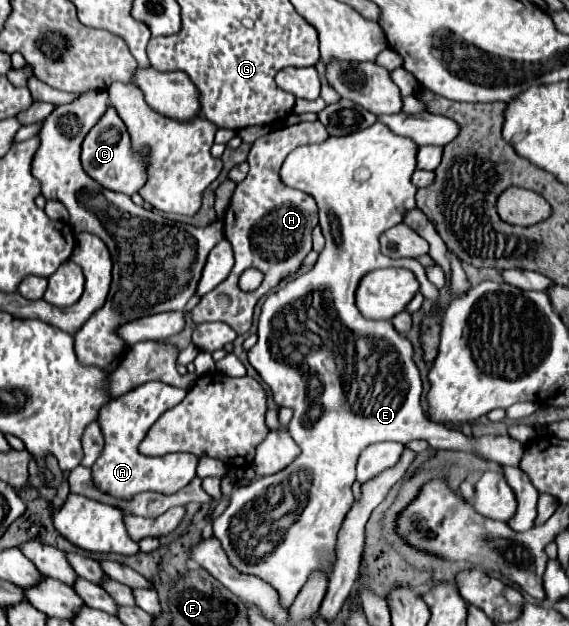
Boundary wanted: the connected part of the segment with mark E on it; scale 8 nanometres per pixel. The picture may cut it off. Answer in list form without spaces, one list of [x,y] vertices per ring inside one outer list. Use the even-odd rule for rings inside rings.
[[[374,123],[362,131],[356,131],[354,135],[328,137],[324,143],[302,145],[286,157],[280,169],[282,183],[314,197],[320,209],[320,227],[326,237],[326,247],[308,273],[292,279],[286,287],[268,295],[258,321],[258,341],[248,351],[248,361],[270,387],[274,403],[294,411],[294,417],[288,423],[288,431],[298,447],[302,447],[302,455],[290,467],[286,467],[286,471],[260,477],[252,481],[250,487],[234,489],[224,513],[214,519],[214,535],[222,543],[222,549],[226,551],[232,567],[268,583],[278,593],[280,605],[284,609],[294,603],[310,573],[332,573],[336,559],[336,535],[350,507],[354,505],[352,483],[356,461],[368,445],[380,441],[398,441],[406,445],[414,439],[422,439],[428,441],[428,445],[434,449],[478,453],[490,461],[498,461],[510,467],[520,467],[524,455],[522,443],[512,437],[488,435],[476,439],[448,429],[446,425],[430,423],[420,407],[422,381],[412,361],[410,341],[398,335],[388,321],[370,321],[358,313],[354,295],[360,279],[366,273],[382,267],[404,267],[414,271],[414,277],[420,283],[420,293],[426,299],[439,302],[439,291],[428,281],[424,267],[412,259],[384,257],[376,239],[376,229],[390,229],[402,223],[408,211],[416,209],[416,187],[410,183],[410,177],[416,169],[416,149],[416,143],[410,143],[410,139],[402,139],[388,131],[388,127],[382,127],[382,123]]]

